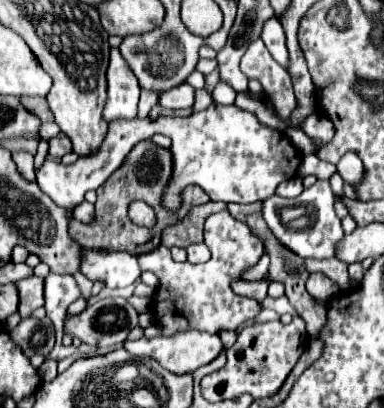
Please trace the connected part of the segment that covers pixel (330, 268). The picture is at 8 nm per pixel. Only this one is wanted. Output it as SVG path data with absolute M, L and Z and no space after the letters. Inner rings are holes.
M308 258L304 260L304 268L310 270L310 274L320 272L324 276L328 276L332 282L336 282L340 288L348 286L348 266L344 262L338 262L336 258L328 258L328 260L314 260Z

